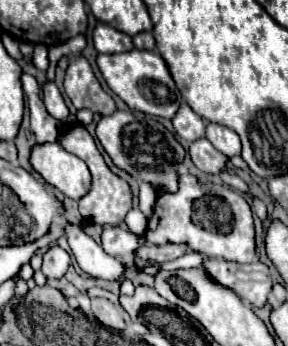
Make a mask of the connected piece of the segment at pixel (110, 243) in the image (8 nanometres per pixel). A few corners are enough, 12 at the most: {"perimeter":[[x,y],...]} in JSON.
{"perimeter":[[104,226],[102,248],[124,264],[134,262],[140,236],[124,226]]}

